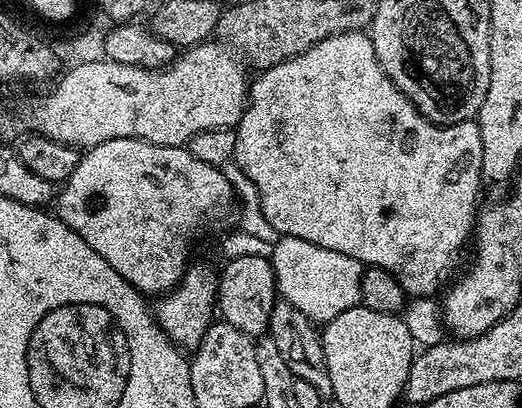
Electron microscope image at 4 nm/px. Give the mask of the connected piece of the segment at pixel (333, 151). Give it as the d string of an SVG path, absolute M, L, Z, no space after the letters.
M354 30L348 34L329 36L317 44L313 44L313 48L301 52L296 58L290 58L281 64L270 66L268 70L262 71L258 77L259 79L256 82L254 79L250 83L249 101L247 107L243 109L243 115L235 130L236 150L233 160L239 165L241 172L245 172L245 176L249 176L249 180L253 180L253 184L257 184L257 192L261 196L261 212L265 212L265 220L269 220L269 224L273 224L273 228L281 236L296 237L300 240L307 240L310 244L319 245L321 248L333 249L335 252L344 253L345 256L351 256L354 260L363 263L364 267L379 266L381 269L387 270L401 284L404 295L414 296L416 298L438 295L456 277L457 271L460 269L459 257L462 256L463 249L466 246L468 249L469 243L473 238L475 219L477 217L477 205L475 206L475 201L479 198L479 182L481 183L481 179L483 178L483 169L481 168L481 132L479 131L478 121L472 120L469 122L458 122L452 126L438 126L429 121L425 116L421 116L421 112L407 99L405 92L401 92L397 88L397 84L393 84L393 80L389 80L389 76L385 76L385 72L377 60L377 52L373 52L373 44L371 43L370 37L366 33L358 30Z

